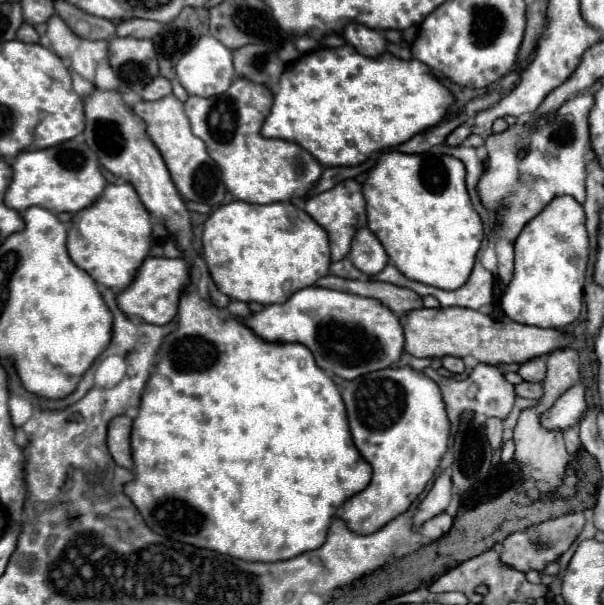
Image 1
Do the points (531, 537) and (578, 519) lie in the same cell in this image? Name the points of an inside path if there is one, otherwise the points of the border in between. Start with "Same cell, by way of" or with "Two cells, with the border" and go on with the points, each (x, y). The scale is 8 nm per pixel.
Same cell, by way of (554, 526)

